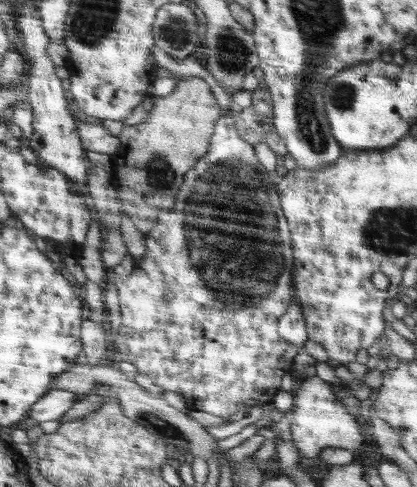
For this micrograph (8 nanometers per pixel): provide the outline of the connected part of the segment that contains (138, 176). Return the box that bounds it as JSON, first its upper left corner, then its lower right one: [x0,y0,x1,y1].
[114,78,220,234]

